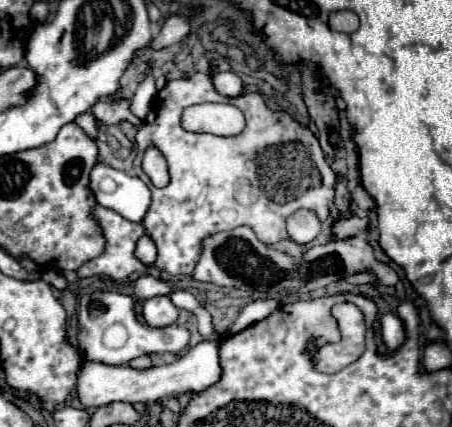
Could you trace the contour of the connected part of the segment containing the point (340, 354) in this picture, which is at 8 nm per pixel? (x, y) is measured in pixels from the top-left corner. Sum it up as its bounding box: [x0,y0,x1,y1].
[310,303,364,373]

